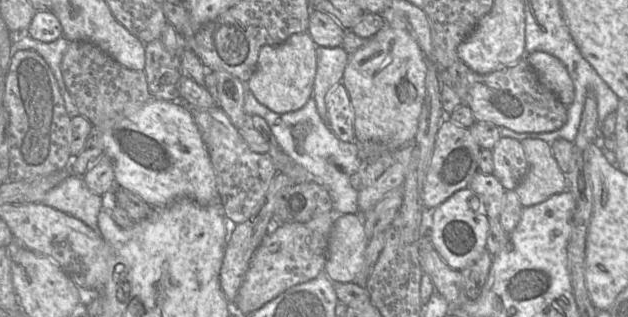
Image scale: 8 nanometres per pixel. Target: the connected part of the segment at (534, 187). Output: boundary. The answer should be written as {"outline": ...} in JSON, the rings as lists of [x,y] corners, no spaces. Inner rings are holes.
{"outline":[[[532,138],[520,142],[528,163],[528,171],[514,191],[522,206],[539,204],[552,195],[565,191],[567,175],[560,170],[550,144]]]}

